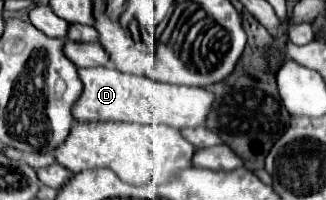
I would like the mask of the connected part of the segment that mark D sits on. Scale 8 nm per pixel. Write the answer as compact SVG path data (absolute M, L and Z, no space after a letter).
M108 57L108 65L98 65L92 69L78 69L84 91L80 99L72 105L74 119L80 121L128 121L128 123L146 123L146 125L170 125L174 129L200 127L206 121L206 115L212 107L214 95L202 87L170 85L152 81L148 77L126 75L116 71Z

